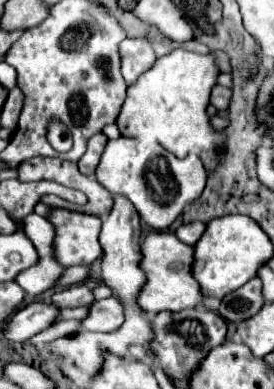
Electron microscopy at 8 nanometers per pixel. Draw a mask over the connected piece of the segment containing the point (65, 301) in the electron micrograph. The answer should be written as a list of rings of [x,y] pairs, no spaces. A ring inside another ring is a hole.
[[[85,284],[79,286],[71,286],[71,288],[63,288],[63,290],[55,290],[49,296],[49,302],[55,302],[55,306],[59,308],[75,308],[75,306],[89,306],[93,302],[93,294]]]

